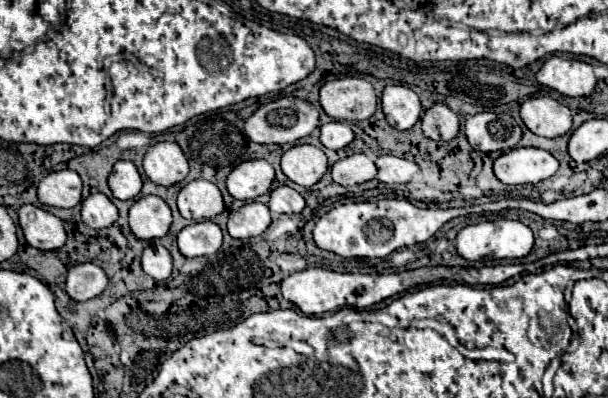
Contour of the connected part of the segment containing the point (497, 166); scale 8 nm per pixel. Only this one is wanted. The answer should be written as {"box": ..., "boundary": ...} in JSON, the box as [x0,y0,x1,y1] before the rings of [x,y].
{"box":[494,148,558,184],"boundary":[[[514,148],[494,162],[494,174],[504,184],[536,184],[556,174],[558,160],[540,148]]]}

